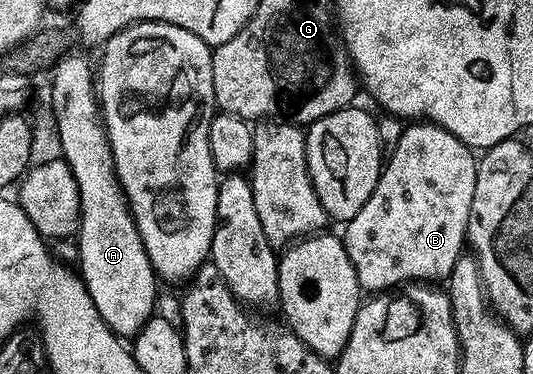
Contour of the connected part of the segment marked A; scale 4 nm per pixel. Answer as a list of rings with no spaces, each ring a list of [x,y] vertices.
[[[65,56],[53,65],[50,100],[58,104],[60,156],[75,176],[82,207],[76,233],[76,260],[82,263],[80,275],[92,302],[96,302],[96,310],[100,310],[100,318],[104,318],[106,325],[120,338],[133,338],[155,315],[160,280],[144,250],[130,204],[114,169],[95,73],[84,57]]]

